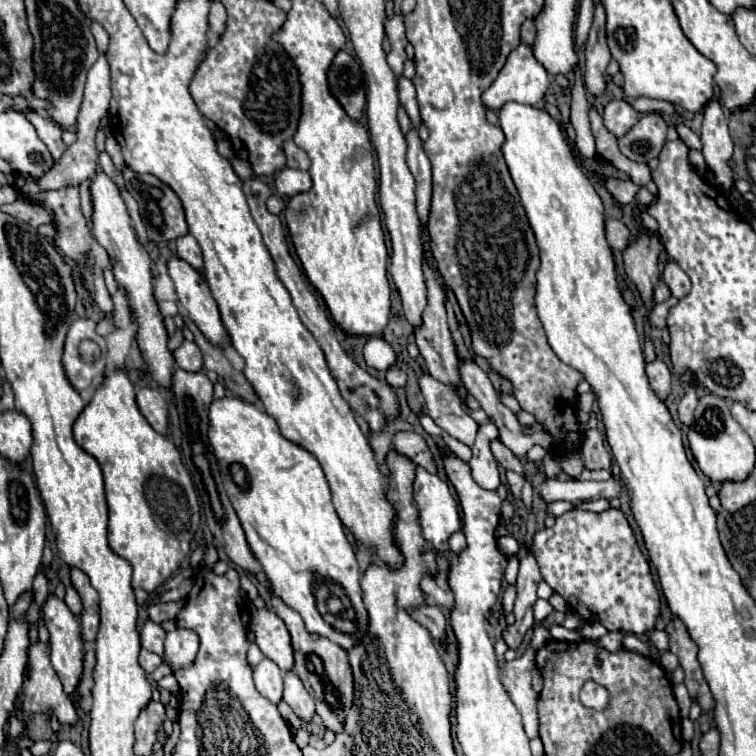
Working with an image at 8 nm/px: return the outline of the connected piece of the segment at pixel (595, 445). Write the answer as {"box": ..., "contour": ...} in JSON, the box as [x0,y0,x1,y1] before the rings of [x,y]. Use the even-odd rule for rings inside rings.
{"box":[579,430,611,470],"contour":[[[587,430],[585,442],[579,448],[579,456],[587,470],[609,470],[611,468],[611,452],[599,430]]]}

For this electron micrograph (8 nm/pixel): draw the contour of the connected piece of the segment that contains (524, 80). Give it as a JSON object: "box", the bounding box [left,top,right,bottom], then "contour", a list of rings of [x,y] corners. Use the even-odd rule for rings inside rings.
{"box":[481,44,549,110],"contour":[[[521,44],[515,52],[511,52],[511,56],[507,58],[505,66],[501,68],[499,76],[495,78],[495,82],[483,92],[481,96],[481,102],[485,108],[489,110],[499,110],[505,102],[519,102],[519,104],[537,104],[545,90],[549,88],[549,78],[547,78],[547,70],[533,58],[533,52],[531,52],[531,46],[525,46]]]}

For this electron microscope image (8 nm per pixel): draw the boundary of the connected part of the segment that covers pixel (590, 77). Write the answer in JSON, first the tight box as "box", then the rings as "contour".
{"box":[585,4,611,98],"contour":[[[601,4],[595,6],[593,26],[585,44],[585,86],[595,98],[605,94],[607,86],[607,64],[611,60],[607,40],[605,40],[605,10]]]}

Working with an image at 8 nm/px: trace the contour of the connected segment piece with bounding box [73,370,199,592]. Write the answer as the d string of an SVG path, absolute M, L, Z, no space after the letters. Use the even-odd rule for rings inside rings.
M113 370L103 376L95 388L93 400L83 408L73 424L75 442L95 456L105 478L105 496L109 504L109 546L133 566L133 588L153 592L181 564L189 552L191 538L199 526L199 496L191 484L187 468L181 464L181 454L173 440L155 432L141 416L135 404L135 388L125 370Z

